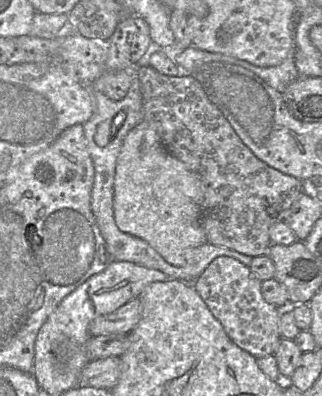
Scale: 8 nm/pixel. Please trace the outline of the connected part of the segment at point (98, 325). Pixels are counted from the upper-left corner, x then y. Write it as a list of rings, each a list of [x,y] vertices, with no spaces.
[[[138,297],[112,313],[95,317],[88,326],[90,337],[108,334],[129,334],[141,318],[141,302]]]

